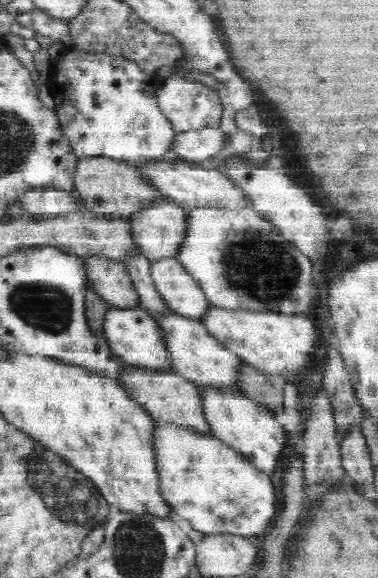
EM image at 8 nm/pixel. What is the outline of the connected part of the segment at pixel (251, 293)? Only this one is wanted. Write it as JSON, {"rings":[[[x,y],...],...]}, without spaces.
{"rings":[[[199,208],[190,210],[189,225],[187,230],[187,239],[185,239],[185,244],[181,247],[181,253],[176,257],[185,268],[187,272],[195,276],[199,280],[199,284],[204,289],[207,297],[211,300],[211,304],[214,307],[224,308],[227,310],[250,310],[257,312],[265,311],[275,311],[282,312],[285,314],[309,314],[311,307],[318,303],[315,301],[315,285],[314,285],[314,267],[312,260],[307,258],[303,253],[300,253],[296,248],[295,244],[284,239],[274,223],[271,223],[268,219],[265,219],[260,211],[255,208],[245,208],[233,211],[227,211],[222,209],[209,209],[209,208]]]}

